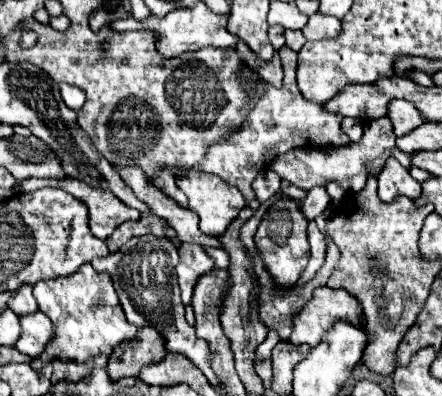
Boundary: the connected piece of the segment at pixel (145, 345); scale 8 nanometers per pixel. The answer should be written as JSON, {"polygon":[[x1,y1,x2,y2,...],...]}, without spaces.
{"polygon":[[144,328,144,332,138,332,138,338,132,340,132,344,120,344,120,348,112,352,106,370,112,380,138,376,144,366,152,366,164,356,164,340,160,340,160,334]]}

